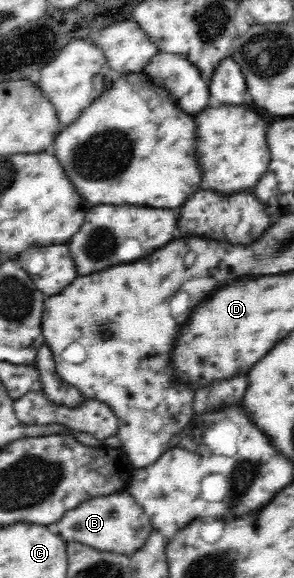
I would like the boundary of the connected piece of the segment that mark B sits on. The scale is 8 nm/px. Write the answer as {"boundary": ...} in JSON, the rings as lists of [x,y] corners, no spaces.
{"boundary":[[[129,492],[111,493],[85,500],[65,512],[57,522],[54,522],[54,526],[64,537],[65,543],[77,541],[95,549],[127,556],[131,556],[137,549],[142,548],[143,541],[149,536],[152,528],[144,508],[141,508]]]}

